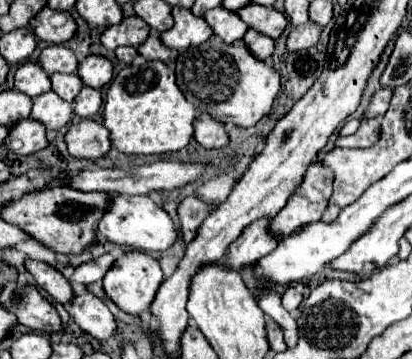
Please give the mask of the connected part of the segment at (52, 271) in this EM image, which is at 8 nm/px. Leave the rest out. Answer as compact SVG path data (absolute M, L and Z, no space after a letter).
M27 259L25 261L25 267L31 271L31 275L35 277L37 285L41 289L45 289L55 301L59 301L61 305L69 305L71 299L75 297L69 281L49 263L43 263L43 261L33 261L33 259Z

